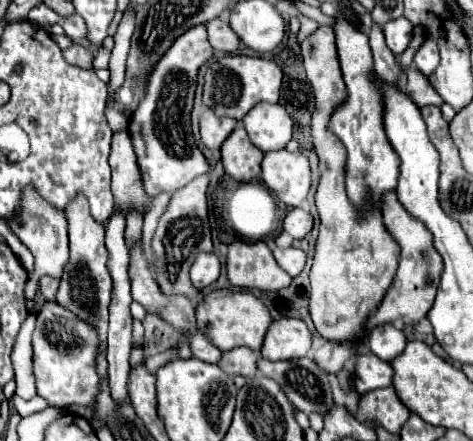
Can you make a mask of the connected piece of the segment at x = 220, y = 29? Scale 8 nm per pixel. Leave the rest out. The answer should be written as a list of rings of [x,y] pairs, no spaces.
[[[224,18],[210,20],[206,24],[206,30],[208,30],[208,42],[216,52],[236,52],[238,50],[240,40]]]

